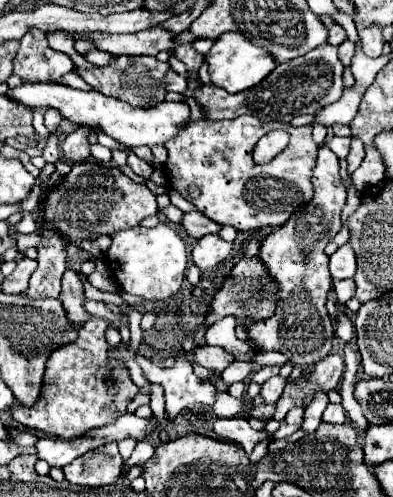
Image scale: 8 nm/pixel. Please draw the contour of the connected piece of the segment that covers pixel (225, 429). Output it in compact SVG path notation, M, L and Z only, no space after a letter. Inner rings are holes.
M216 418L212 422L212 428L214 432L220 436L220 438L228 438L232 442L238 442L242 444L242 448L250 454L252 448L262 440L262 438L268 438L268 434L264 430L256 432L250 428L248 420L244 418Z

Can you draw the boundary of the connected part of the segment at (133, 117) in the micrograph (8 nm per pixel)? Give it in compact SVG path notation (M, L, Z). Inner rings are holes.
M54 82L48 84L22 84L18 88L10 88L6 92L10 100L16 100L28 108L54 108L58 110L68 122L74 122L78 126L88 126L92 130L100 130L108 136L112 136L116 142L126 146L156 146L164 144L168 138L174 138L176 132L186 124L186 118L190 116L190 108L186 102L160 102L150 108L138 108L130 106L122 100L104 96L100 92L82 92L72 90L68 86L56 86Z

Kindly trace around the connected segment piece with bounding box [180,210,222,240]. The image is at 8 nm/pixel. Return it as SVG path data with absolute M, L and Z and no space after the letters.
M198 210L184 214L180 224L182 224L182 228L186 230L186 234L188 234L190 238L194 238L194 240L200 240L200 238L202 238L202 236L206 236L206 234L220 232L220 228L222 228L220 224L212 222L210 218L206 218L204 214L200 214Z

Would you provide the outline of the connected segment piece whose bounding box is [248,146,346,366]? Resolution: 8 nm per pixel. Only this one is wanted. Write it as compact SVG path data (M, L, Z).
M320 146L318 150L312 184L314 198L274 234L268 234L258 254L280 286L282 300L276 306L276 314L262 322L248 320L250 342L258 344L266 352L278 350L286 354L292 366L312 366L320 362L330 354L334 338L332 320L326 312L326 296L332 286L332 278L328 272L328 256L324 254L324 246L342 228L340 212L346 204L346 188L342 184L338 156L328 146Z

